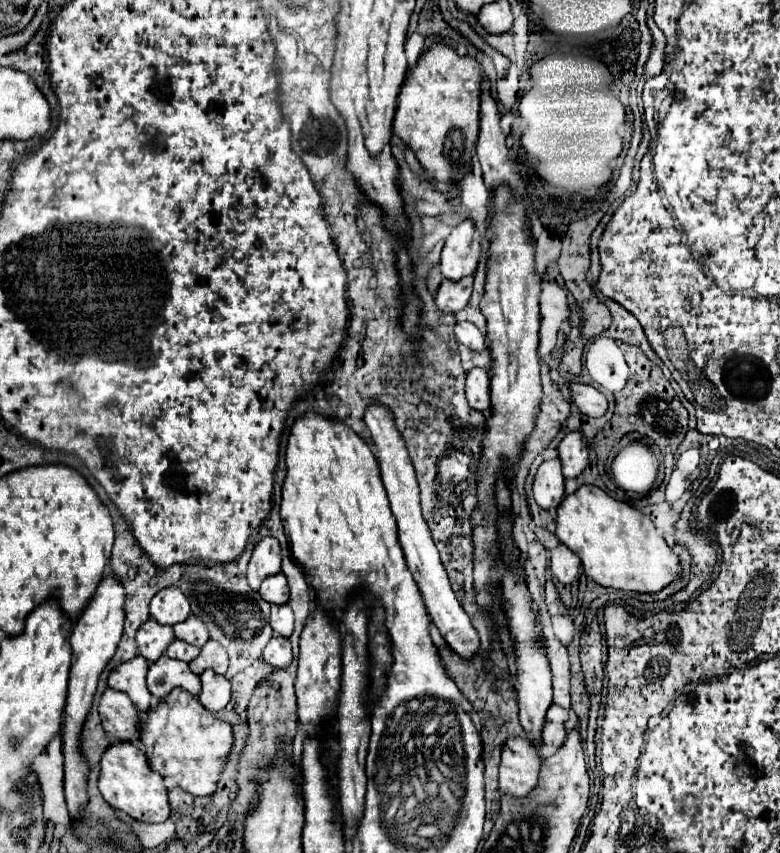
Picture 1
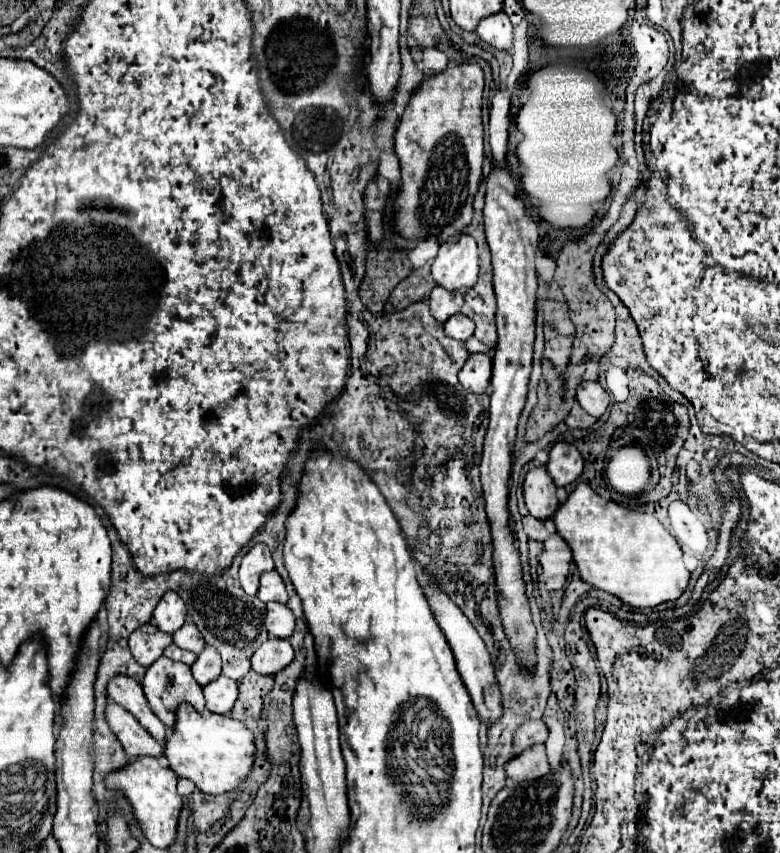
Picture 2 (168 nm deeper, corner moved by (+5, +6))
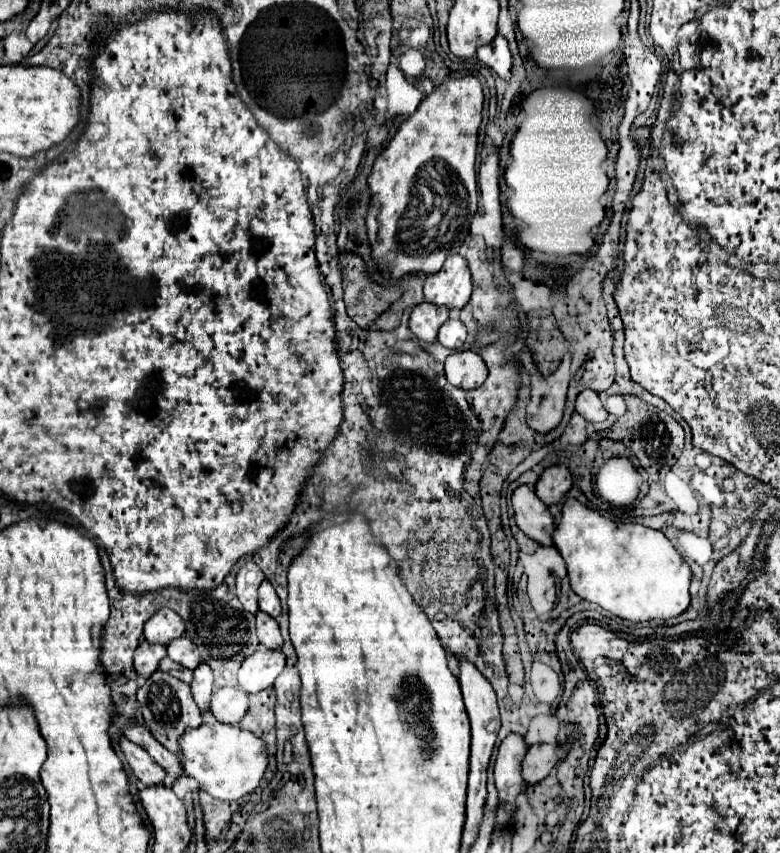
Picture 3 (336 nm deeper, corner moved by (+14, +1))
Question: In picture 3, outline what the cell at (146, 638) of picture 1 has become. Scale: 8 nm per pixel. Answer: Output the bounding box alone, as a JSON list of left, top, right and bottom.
[133,642,167,678]

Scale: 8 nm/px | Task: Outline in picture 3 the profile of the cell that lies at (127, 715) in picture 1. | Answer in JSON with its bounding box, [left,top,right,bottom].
[121,738,165,786]

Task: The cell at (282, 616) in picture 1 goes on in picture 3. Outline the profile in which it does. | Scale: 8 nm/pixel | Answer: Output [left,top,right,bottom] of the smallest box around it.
[257,612,283,650]

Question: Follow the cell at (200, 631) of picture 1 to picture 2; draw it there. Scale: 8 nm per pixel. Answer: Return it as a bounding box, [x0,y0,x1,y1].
[174,623,204,653]

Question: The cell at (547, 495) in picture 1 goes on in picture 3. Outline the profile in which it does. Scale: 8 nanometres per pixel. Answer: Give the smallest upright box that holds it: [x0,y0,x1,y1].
[511,486,555,546]

